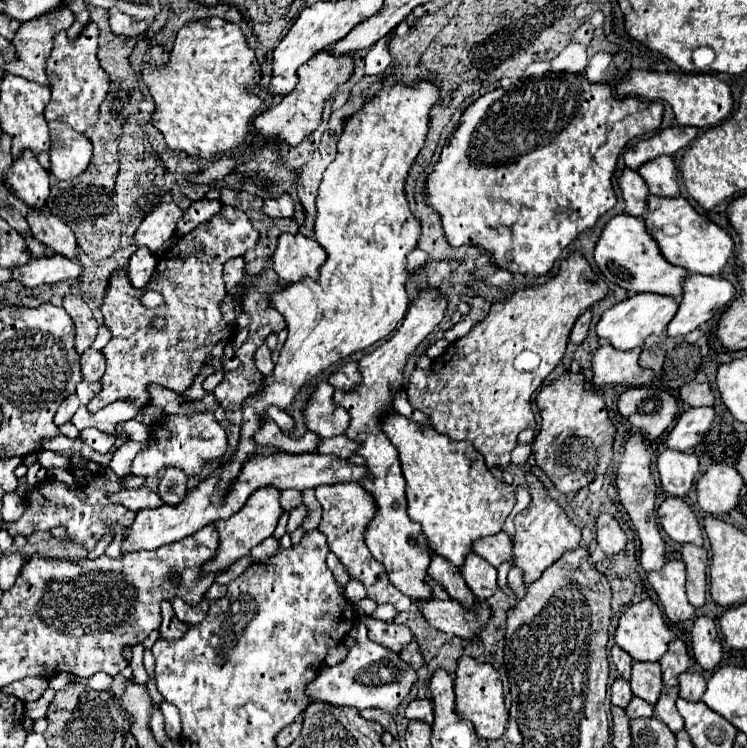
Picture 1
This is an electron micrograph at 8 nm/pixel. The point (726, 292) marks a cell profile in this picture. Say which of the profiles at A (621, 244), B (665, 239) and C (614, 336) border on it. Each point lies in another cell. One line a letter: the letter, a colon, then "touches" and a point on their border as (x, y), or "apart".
A: touches (682, 288)
B: touches (703, 274)
C: touches (673, 316)

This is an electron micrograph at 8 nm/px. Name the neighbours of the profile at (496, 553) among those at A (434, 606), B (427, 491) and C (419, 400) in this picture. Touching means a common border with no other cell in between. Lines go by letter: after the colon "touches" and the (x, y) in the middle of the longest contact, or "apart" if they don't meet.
A: apart
B: touches (483, 537)
C: apart

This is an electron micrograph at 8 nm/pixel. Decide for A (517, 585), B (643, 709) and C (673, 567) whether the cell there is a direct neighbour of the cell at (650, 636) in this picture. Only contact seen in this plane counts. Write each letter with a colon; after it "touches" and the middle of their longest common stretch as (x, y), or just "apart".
A: apart
B: apart
C: touches (664, 616)

